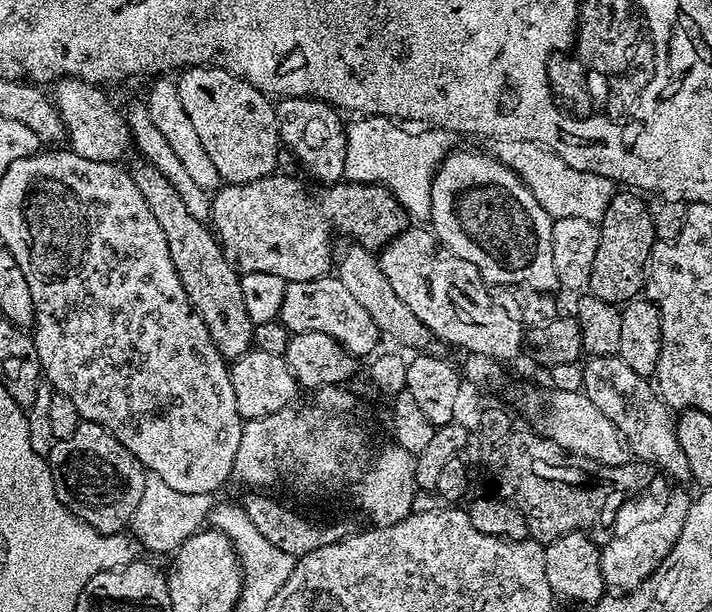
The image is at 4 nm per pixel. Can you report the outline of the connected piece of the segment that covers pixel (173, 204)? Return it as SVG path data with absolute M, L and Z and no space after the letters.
M137 159L130 165L134 186L142 190L146 206L150 206L154 218L158 218L182 284L186 286L188 297L200 317L206 322L210 338L216 343L216 348L224 355L225 360L235 362L246 355L254 344L254 323L247 313L246 302L243 301L241 273L224 251L224 245L220 243L215 231L205 221L190 214L186 202L182 202L182 194L178 194L170 178L166 178L162 170L155 168L146 159Z

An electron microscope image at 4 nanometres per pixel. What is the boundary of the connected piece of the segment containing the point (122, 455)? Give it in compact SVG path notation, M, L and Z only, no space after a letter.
M81 422L70 438L56 442L46 459L59 487L88 523L113 534L123 533L131 525L142 494L146 494L150 473L142 461L134 458L134 454L110 434L110 430L101 424Z

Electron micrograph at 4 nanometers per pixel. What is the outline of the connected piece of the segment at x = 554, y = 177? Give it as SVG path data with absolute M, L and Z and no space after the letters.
M501 139L499 144L500 162L509 164L528 180L536 189L536 196L539 197L542 206L546 206L553 218L569 216L599 221L607 214L612 197L618 191L617 185L607 177L600 176L596 172L586 172L583 168L568 163L563 156L559 156L543 144L535 144L529 140L505 139Z

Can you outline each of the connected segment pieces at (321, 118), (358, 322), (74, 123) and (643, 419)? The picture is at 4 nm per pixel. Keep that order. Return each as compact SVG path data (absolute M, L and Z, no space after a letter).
M289 96L281 99L278 112L282 117L280 121L280 138L285 149L288 148L296 155L296 160L316 180L324 180L325 185L335 184L345 179L346 142L348 130L345 121L340 121L341 113L325 100L313 100L311 96Z
M335 275L319 276L313 280L290 280L287 281L287 286L288 289L285 292L278 320L292 334L301 332L330 334L357 357L363 358L363 356L369 355L368 357L371 357L373 355L374 323L370 311L366 310L366 307L354 298L347 285L337 279Z
M65 78L54 84L54 103L64 119L66 140L71 151L77 152L82 158L90 158L94 162L123 161L124 151L133 143L132 134L125 120L125 113L112 105L103 87L91 84L85 80Z
M619 354L592 356L589 361L584 364L583 393L606 414L607 418L610 418L611 422L614 422L614 426L621 430L631 444L631 451L637 457L640 455L653 460L658 467L669 472L665 472L669 477L677 481L684 482L684 479L691 477L692 466L686 456L686 450L680 446L673 409L665 404L653 381L638 374L638 370L626 366L626 362Z

